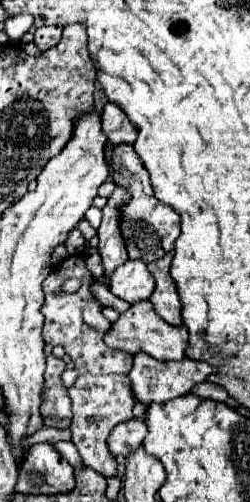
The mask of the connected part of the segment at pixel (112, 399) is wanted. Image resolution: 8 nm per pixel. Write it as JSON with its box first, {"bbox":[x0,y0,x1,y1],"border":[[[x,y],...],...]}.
{"bbox":[68,376,134,478],"border":[[[80,376],[74,386],[68,388],[68,394],[72,398],[74,414],[70,424],[72,444],[78,448],[78,454],[88,468],[112,478],[118,472],[118,464],[106,446],[106,438],[118,422],[132,418],[134,398],[128,376]]]}

